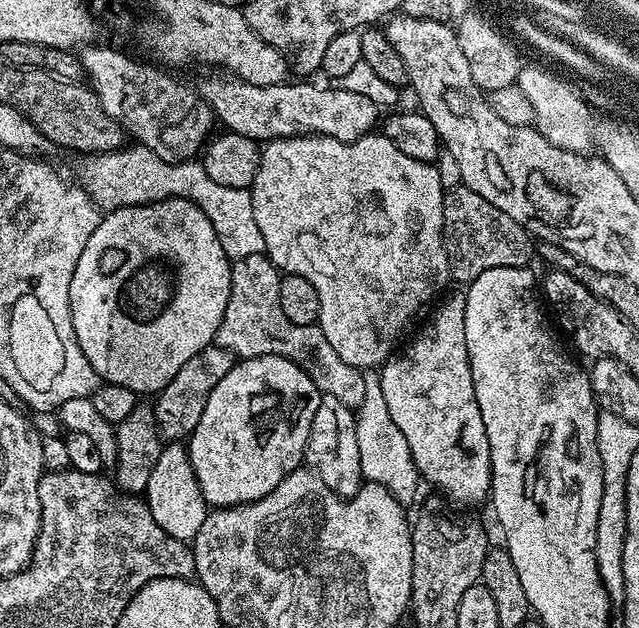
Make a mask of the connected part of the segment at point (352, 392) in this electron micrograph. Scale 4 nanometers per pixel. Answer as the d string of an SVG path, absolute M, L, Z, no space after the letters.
M250 255L231 264L228 307L224 307L224 319L214 336L214 344L238 359L260 355L292 359L322 393L340 399L340 403L352 410L364 403L362 373L336 355L324 331L317 325L297 325L284 319L284 311L280 311L280 271L265 255Z

